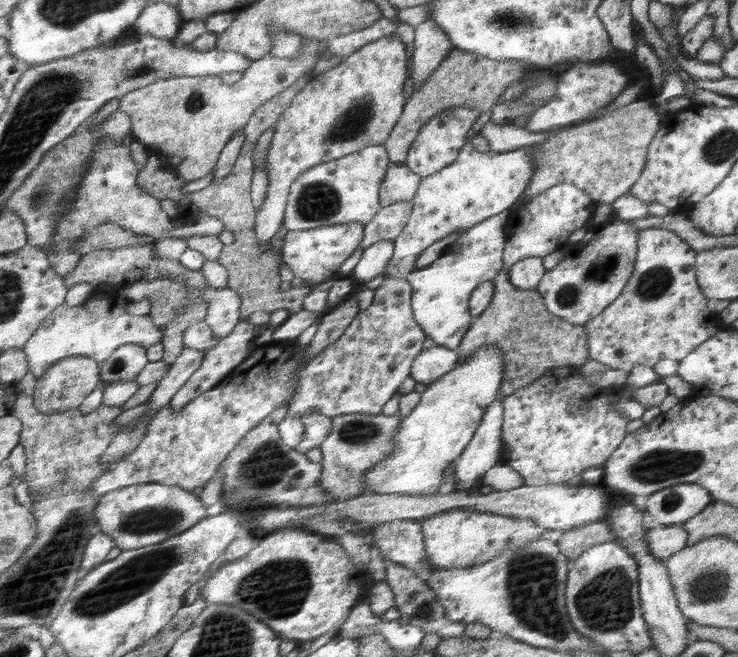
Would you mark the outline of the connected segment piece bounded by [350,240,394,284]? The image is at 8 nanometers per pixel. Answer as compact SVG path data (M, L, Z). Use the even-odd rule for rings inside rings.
M380 240L363 250L362 258L350 277L358 284L366 283L385 273L386 266L394 252L393 240Z

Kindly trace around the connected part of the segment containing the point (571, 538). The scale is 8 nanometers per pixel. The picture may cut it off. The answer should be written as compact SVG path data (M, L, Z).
M600 520L588 524L586 527L562 533L556 543L564 553L564 556L567 556L570 562L574 562L576 557L582 555L582 551L612 539L613 537L608 524L604 520Z

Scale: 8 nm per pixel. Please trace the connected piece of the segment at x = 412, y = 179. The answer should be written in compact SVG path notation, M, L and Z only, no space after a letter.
M391 163L386 178L379 190L379 204L382 208L390 204L413 201L419 190L422 177L412 172L404 163Z

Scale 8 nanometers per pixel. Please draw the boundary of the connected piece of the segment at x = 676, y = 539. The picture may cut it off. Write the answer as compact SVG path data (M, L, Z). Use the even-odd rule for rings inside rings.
M678 523L675 525L652 526L647 534L647 541L650 544L651 552L660 559L668 560L678 551L687 546L687 528Z

